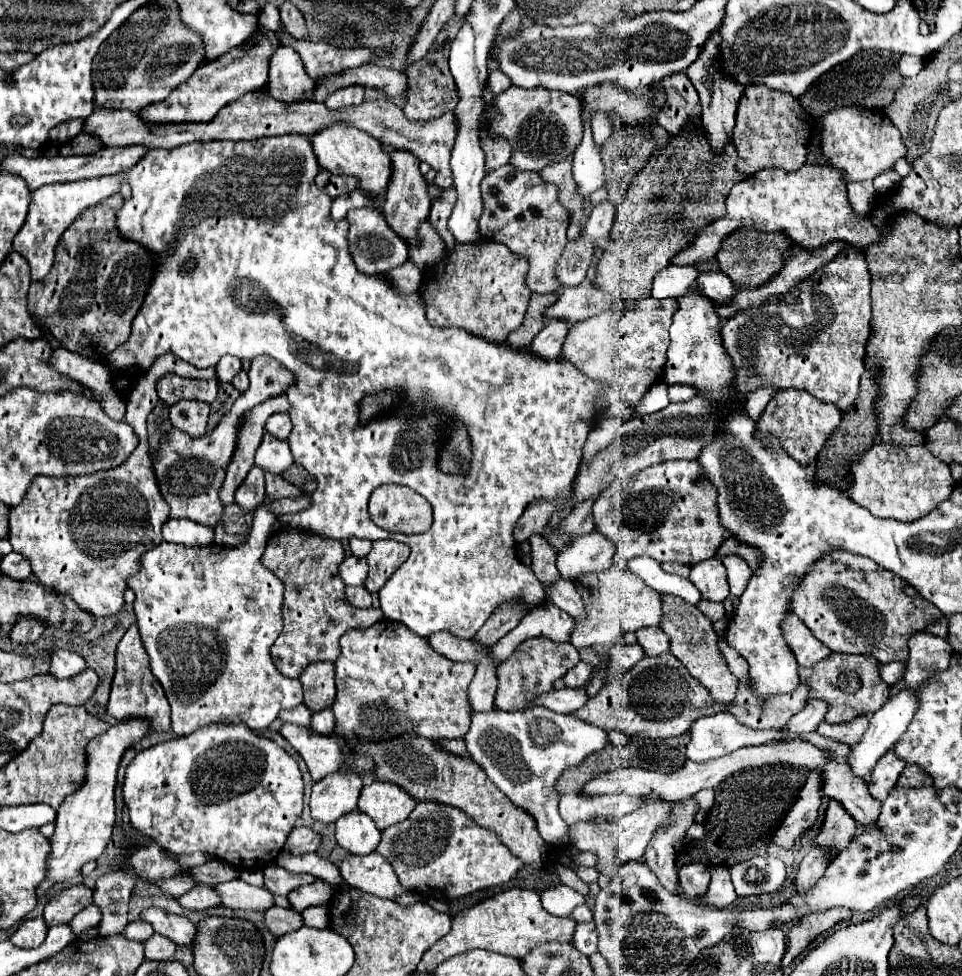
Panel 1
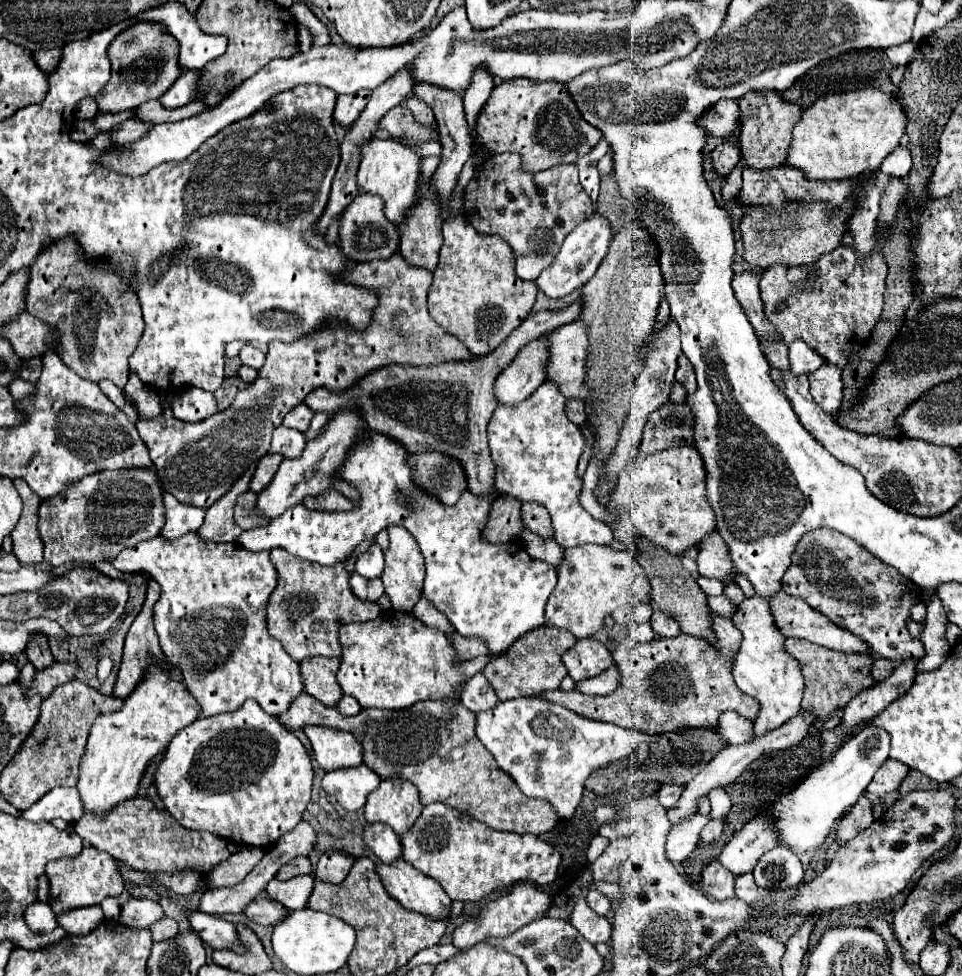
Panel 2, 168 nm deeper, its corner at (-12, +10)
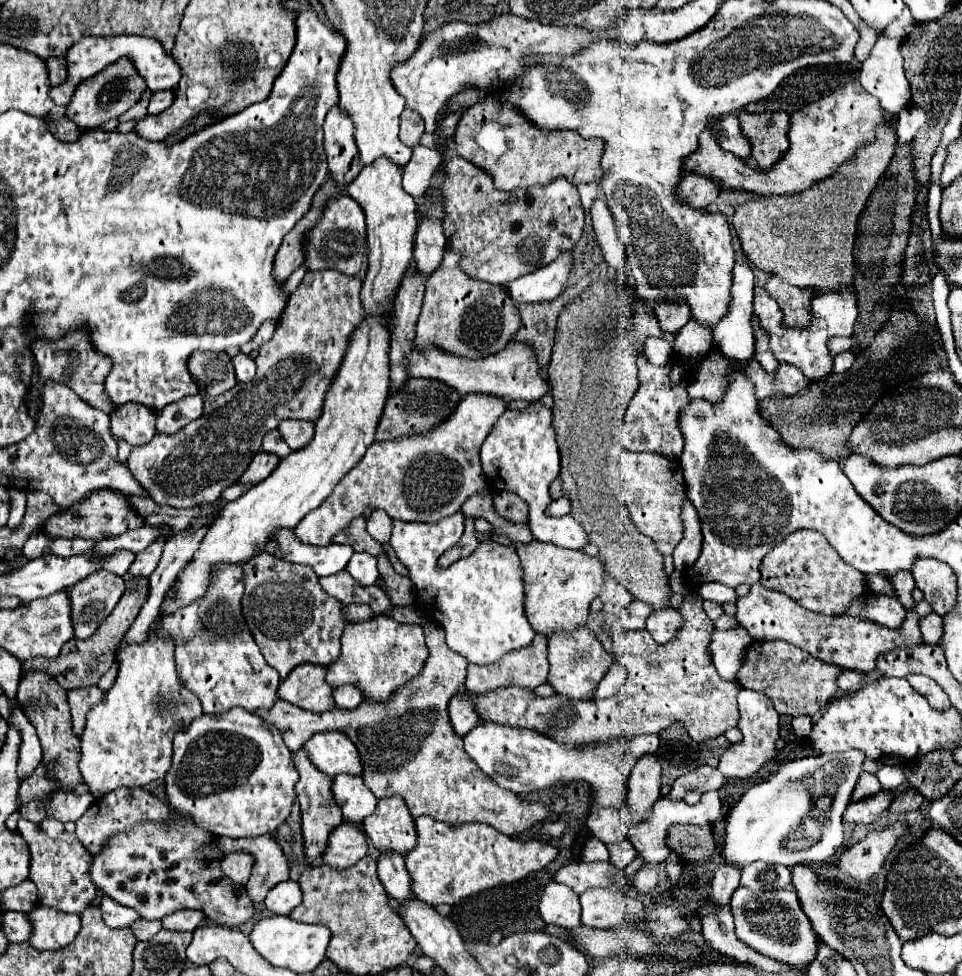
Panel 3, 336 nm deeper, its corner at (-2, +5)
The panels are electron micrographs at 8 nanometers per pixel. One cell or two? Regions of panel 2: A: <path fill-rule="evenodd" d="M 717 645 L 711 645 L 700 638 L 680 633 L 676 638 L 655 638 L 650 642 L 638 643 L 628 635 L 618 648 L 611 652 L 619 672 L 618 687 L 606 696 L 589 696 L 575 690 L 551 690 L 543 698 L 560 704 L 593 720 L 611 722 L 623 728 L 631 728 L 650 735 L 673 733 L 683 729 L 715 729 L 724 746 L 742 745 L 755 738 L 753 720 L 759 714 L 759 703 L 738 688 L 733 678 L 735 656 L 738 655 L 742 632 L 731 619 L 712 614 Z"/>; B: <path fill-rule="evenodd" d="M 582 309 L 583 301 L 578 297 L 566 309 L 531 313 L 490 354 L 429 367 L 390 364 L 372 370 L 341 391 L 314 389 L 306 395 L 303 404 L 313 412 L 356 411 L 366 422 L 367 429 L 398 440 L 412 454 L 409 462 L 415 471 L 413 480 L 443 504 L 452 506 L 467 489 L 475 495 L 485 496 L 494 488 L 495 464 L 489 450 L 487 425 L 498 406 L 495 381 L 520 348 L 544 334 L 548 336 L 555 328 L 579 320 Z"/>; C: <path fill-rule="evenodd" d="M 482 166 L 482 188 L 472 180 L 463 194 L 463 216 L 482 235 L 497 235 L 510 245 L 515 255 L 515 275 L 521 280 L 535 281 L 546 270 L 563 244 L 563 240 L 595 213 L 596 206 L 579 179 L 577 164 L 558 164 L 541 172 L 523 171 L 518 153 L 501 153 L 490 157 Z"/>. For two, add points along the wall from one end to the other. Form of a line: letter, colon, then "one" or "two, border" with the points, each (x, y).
A: two, border (752, 721), (737, 711), (726, 710), (718, 717), (715, 729)
B: two, border (412, 454), (438, 451), (447, 457), (452, 457), (461, 465), (467, 488)
C: one

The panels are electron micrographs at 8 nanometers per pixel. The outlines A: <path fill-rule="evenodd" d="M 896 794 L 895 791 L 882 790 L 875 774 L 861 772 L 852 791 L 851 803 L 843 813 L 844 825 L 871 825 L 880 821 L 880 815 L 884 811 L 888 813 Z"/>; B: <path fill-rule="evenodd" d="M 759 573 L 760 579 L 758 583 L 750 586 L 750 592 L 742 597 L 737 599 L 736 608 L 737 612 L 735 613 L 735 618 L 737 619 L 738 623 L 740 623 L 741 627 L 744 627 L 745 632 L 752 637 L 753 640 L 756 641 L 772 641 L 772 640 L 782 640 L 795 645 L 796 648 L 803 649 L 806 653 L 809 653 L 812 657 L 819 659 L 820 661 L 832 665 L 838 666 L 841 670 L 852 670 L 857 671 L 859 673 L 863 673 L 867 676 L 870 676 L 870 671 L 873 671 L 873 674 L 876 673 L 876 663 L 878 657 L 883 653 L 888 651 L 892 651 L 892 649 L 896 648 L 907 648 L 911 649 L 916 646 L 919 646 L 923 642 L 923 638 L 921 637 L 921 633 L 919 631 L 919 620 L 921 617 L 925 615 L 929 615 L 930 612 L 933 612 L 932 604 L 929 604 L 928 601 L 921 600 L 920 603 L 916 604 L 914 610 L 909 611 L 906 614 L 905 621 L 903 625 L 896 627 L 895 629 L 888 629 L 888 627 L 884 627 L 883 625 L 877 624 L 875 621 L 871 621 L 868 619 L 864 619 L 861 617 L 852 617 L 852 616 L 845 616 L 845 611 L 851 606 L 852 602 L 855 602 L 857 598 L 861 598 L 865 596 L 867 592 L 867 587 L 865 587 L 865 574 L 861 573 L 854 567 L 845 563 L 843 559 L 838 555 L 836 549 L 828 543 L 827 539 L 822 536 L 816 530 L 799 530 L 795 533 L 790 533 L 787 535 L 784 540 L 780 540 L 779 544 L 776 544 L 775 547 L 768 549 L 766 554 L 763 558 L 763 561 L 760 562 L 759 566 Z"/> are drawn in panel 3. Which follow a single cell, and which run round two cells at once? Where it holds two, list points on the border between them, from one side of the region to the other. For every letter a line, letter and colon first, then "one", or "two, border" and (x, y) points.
A: two, border (881, 790), (866, 796), (851, 802)
B: two, border (759, 583), (767, 588), (784, 592), (813, 612), (832, 616), (844, 615)

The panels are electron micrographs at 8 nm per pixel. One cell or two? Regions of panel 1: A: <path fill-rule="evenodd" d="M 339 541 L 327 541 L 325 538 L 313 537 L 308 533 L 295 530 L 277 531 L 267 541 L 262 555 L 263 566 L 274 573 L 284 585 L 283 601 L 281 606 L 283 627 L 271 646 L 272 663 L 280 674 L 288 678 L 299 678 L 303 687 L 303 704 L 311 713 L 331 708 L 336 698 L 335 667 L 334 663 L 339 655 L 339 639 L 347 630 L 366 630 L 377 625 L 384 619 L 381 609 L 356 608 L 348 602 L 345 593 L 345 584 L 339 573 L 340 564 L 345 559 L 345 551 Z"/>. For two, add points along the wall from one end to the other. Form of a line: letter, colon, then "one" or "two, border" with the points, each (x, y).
A: two, border (332, 662), (328, 660), (313, 661), (299, 674), (299, 677)

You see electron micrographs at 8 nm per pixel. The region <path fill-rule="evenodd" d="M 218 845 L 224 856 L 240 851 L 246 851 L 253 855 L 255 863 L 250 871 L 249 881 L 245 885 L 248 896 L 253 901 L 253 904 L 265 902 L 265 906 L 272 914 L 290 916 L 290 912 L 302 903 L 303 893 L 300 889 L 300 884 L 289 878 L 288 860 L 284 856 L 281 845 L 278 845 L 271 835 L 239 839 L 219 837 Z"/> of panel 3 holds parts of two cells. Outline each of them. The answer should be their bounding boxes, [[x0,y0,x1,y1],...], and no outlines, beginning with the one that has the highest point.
[[218,835,288,904],[265,878,303,915]]

